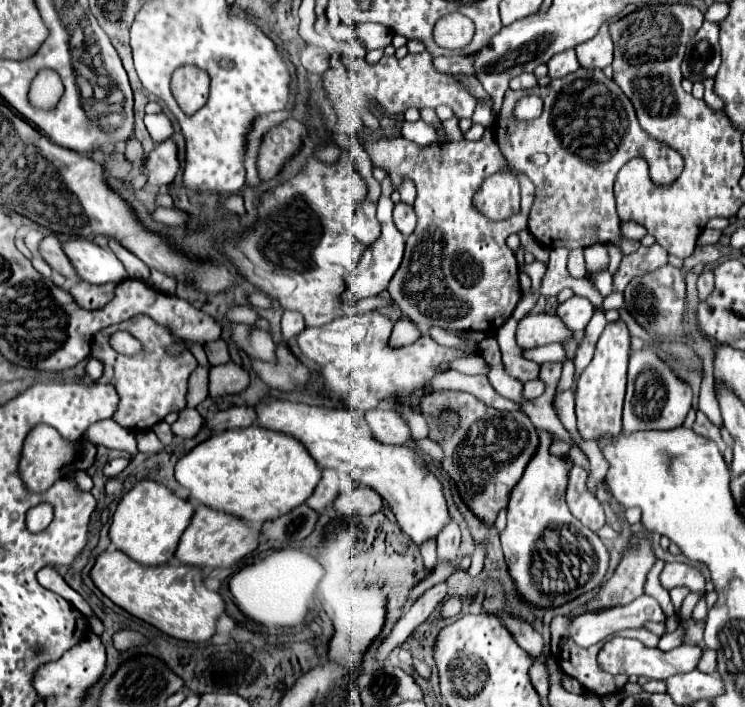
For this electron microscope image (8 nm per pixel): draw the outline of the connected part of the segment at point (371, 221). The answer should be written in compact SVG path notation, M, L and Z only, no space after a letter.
M369 199L363 201L363 207L353 215L353 221L349 223L349 231L367 247L379 239L381 229L375 217L375 203L371 203Z

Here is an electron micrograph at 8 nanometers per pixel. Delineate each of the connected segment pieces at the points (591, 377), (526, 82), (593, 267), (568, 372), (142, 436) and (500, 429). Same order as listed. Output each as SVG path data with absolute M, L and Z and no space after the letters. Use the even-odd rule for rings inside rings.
M619 319L615 323L607 323L593 361L583 369L583 373L575 381L575 413L577 413L577 429L581 437L601 439L601 437L617 437L621 433L621 409L625 397L627 383L627 359L629 359L629 331L627 325Z
M521 73L511 81L513 89L533 89L537 85L537 77L533 73Z
M591 245L585 249L587 273L597 273L609 267L609 251L605 245Z
M567 359L563 363L563 375L561 375L561 381L557 385L557 391L571 389L573 387L573 381L575 381L575 363L573 363L573 359Z
M151 429L137 433L137 445L141 453L161 453L165 449L165 445L157 439L157 435Z
M463 391L429 393L421 401L421 411L429 425L429 439L435 441L443 449L441 467L455 481L463 503L475 513L475 517L479 521L483 521L485 525L491 527L495 523L499 511L507 507L509 493L511 493L513 485L517 485L517 481L521 479L521 473L525 471L525 463L529 463L529 457L537 445L537 429L533 427L533 423L529 421L529 417L523 411L505 411L503 413L503 411L497 411L497 409L485 405L471 393L463 393ZM449 411L459 415L459 427L455 427L455 429L449 429L447 425L443 425L443 415Z

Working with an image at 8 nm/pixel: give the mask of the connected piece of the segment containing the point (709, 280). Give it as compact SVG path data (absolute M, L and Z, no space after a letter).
M703 271L699 275L697 291L699 291L699 301L705 301L711 295L711 291L713 291L713 273L711 271Z

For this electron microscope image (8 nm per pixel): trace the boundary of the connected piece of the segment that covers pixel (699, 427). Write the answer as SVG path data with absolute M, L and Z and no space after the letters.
M697 411L697 419L693 423L693 431L699 433L699 435L703 435L703 437L707 437L707 439L711 439L711 441L715 441L717 447L719 447L719 451L725 451L727 449L725 443L723 443L723 439L721 439L721 435L719 435L719 429L701 411Z

